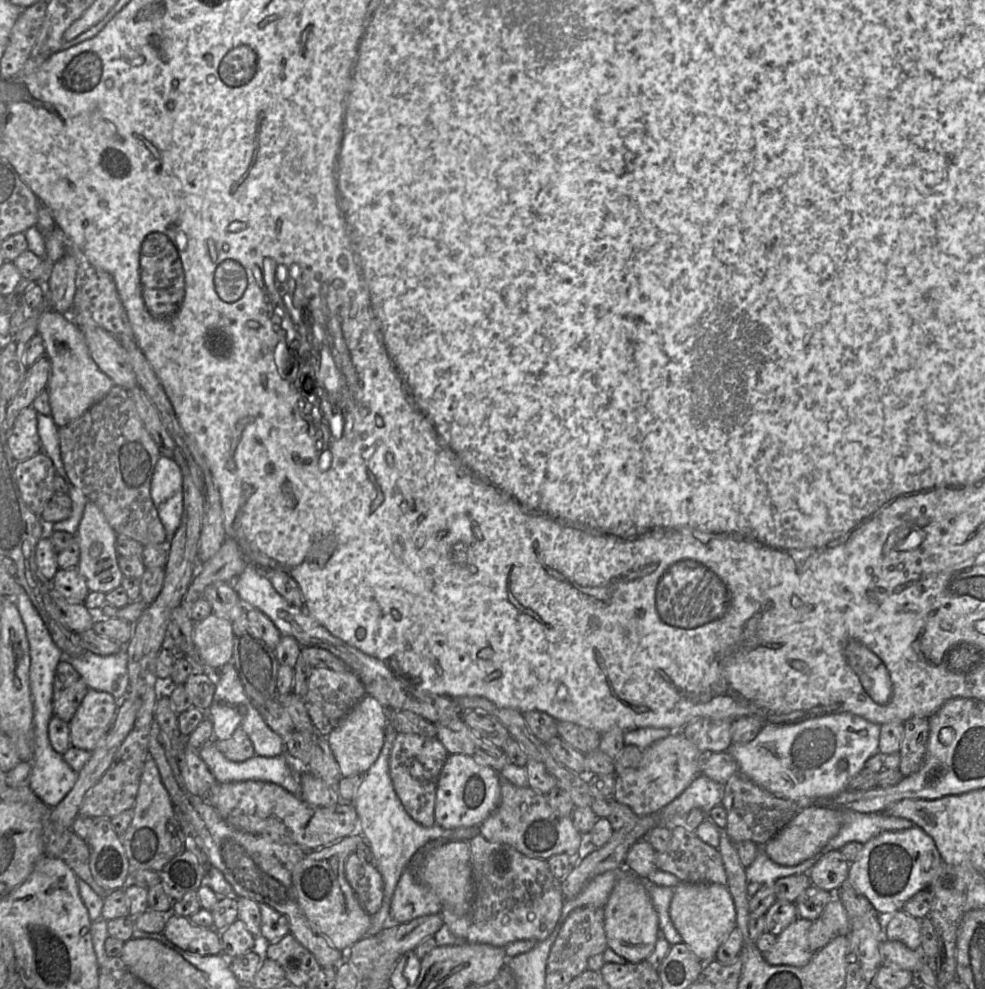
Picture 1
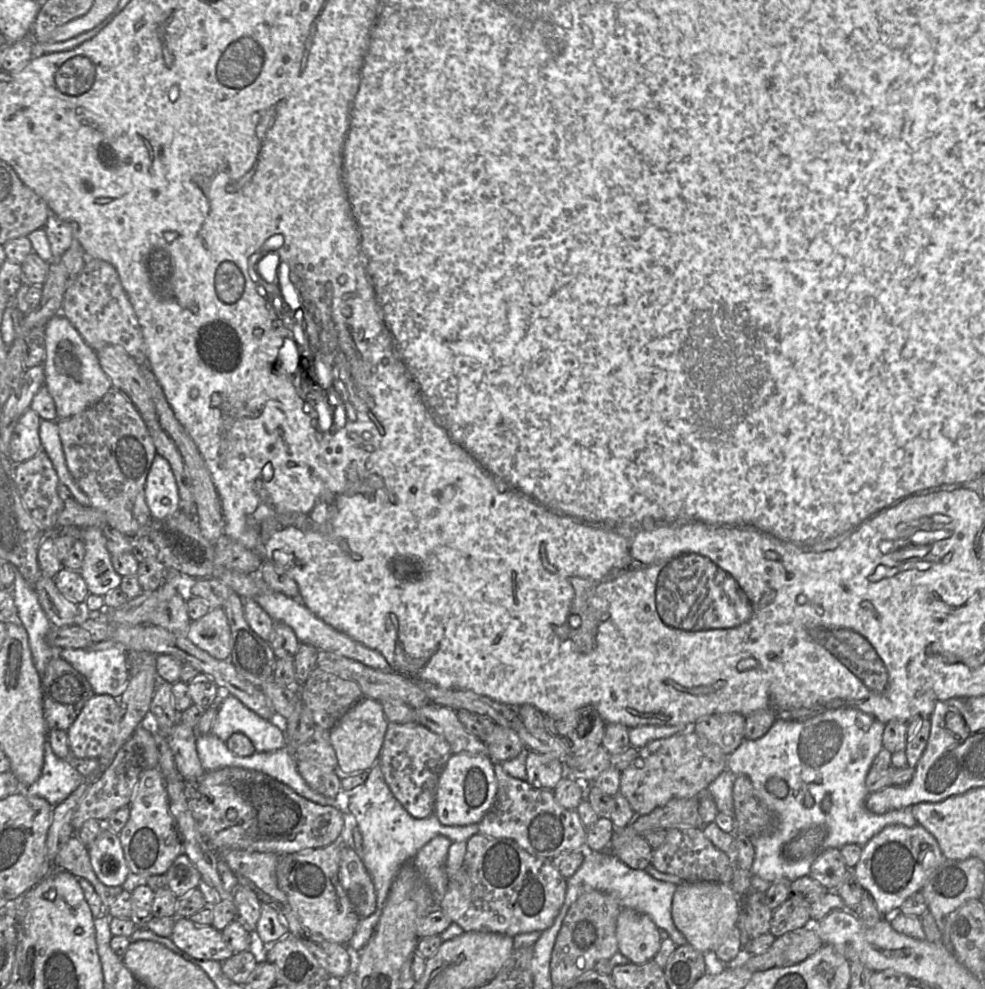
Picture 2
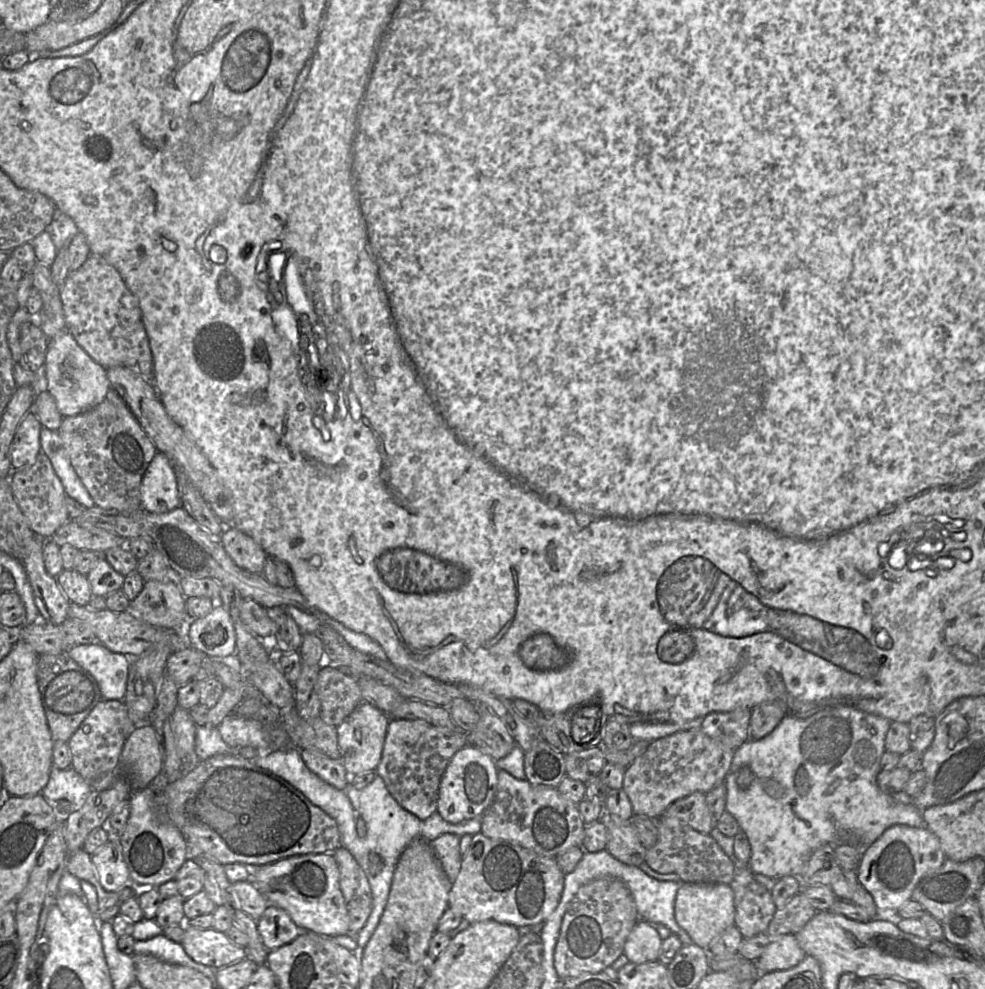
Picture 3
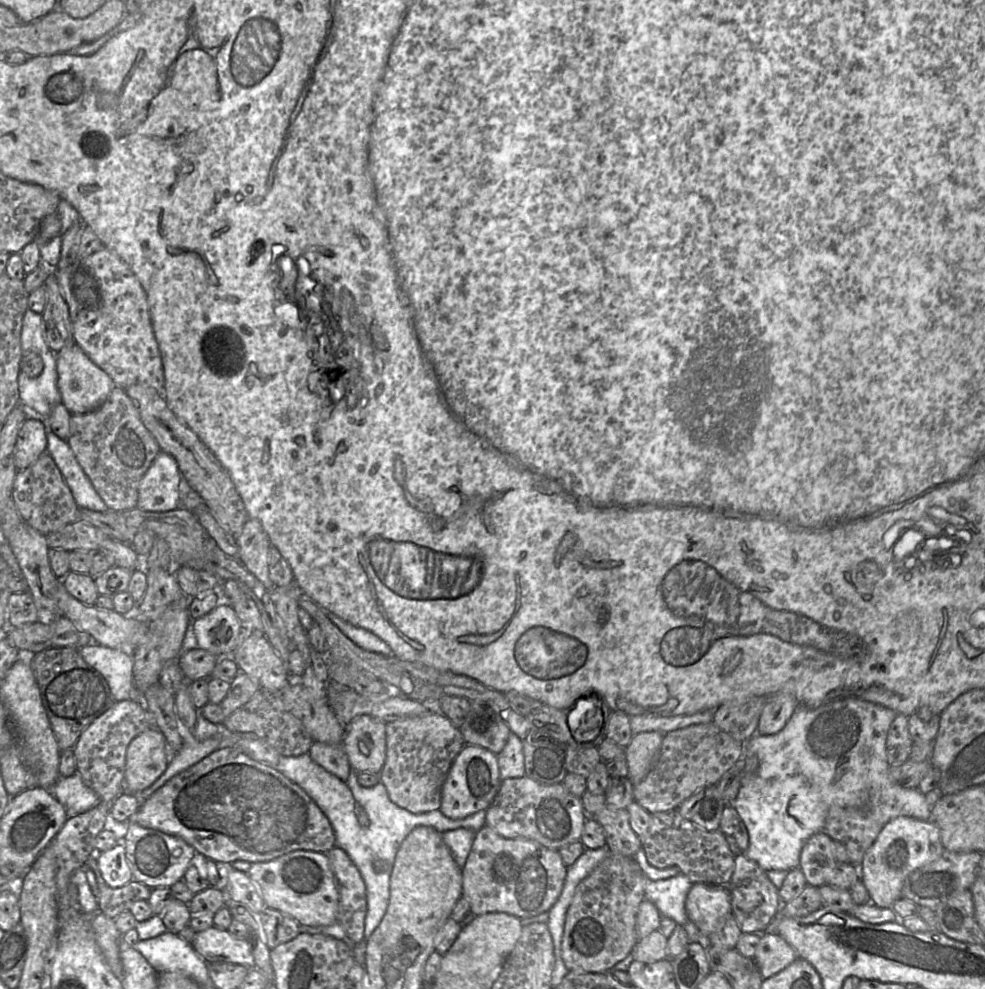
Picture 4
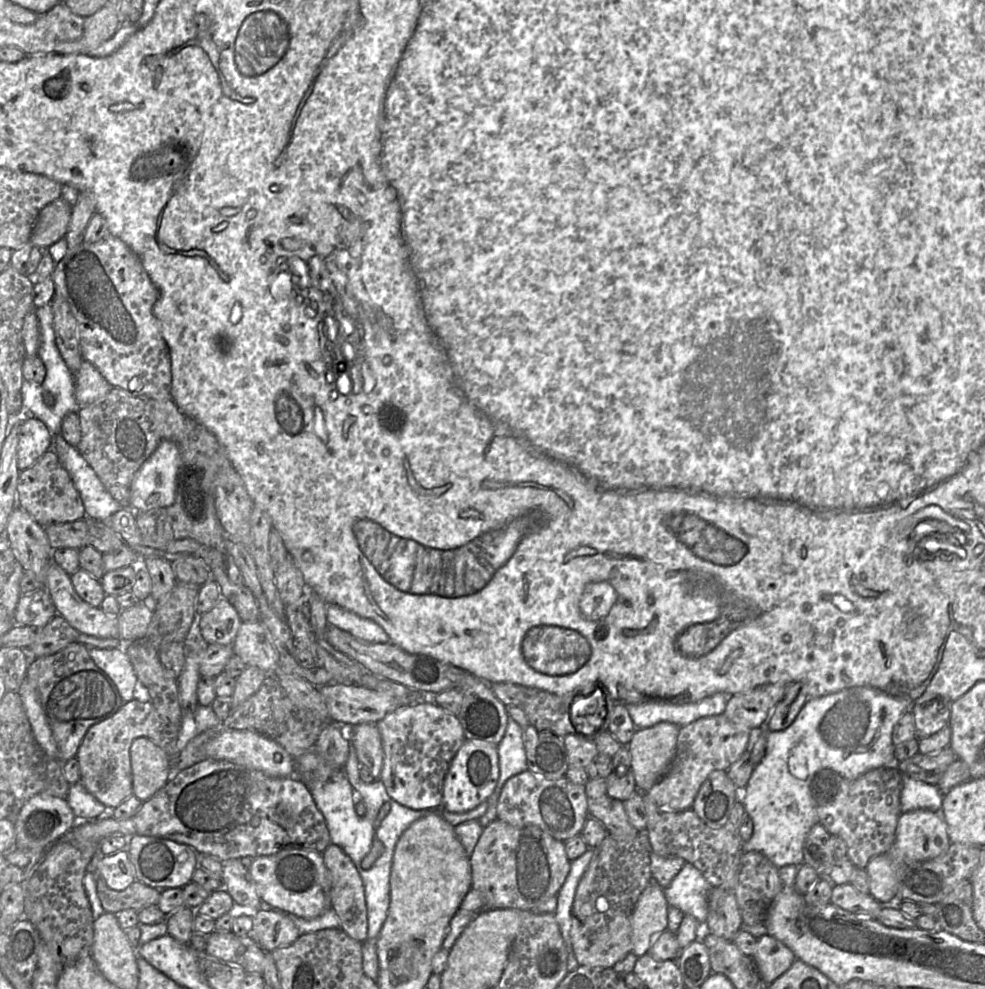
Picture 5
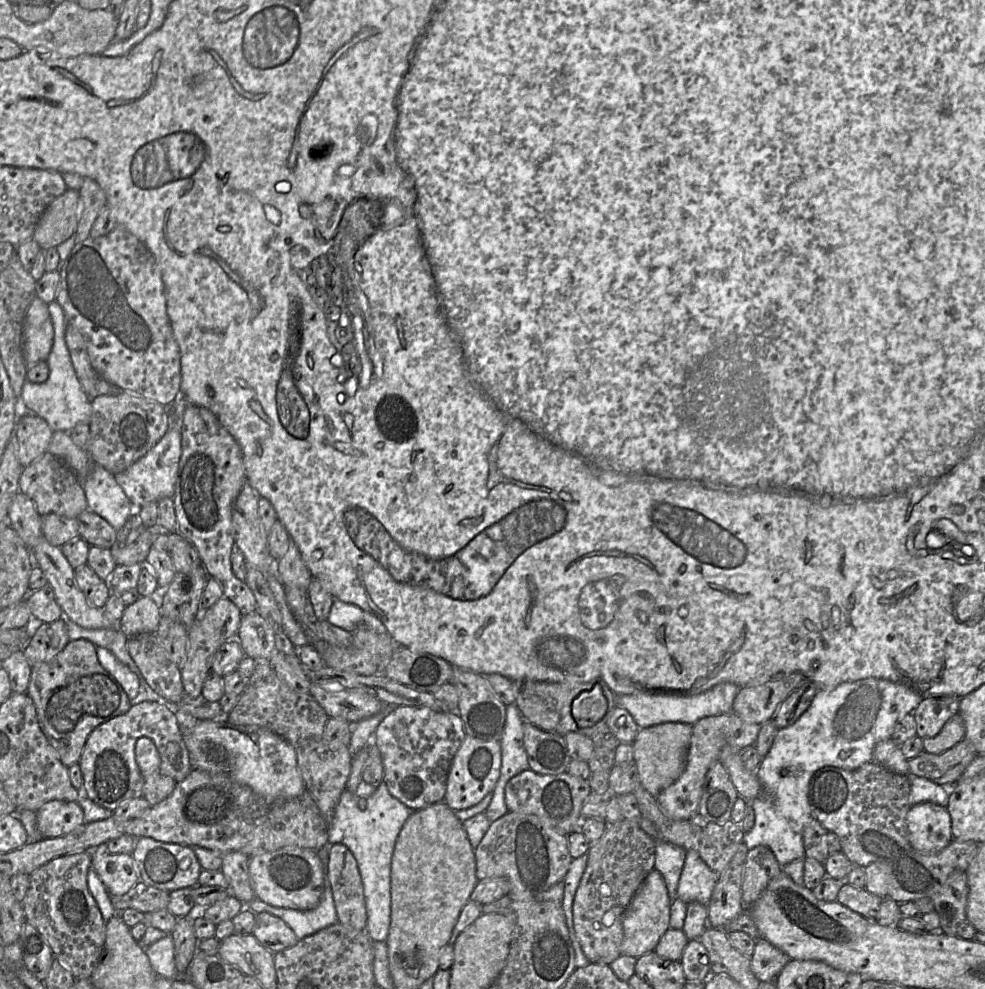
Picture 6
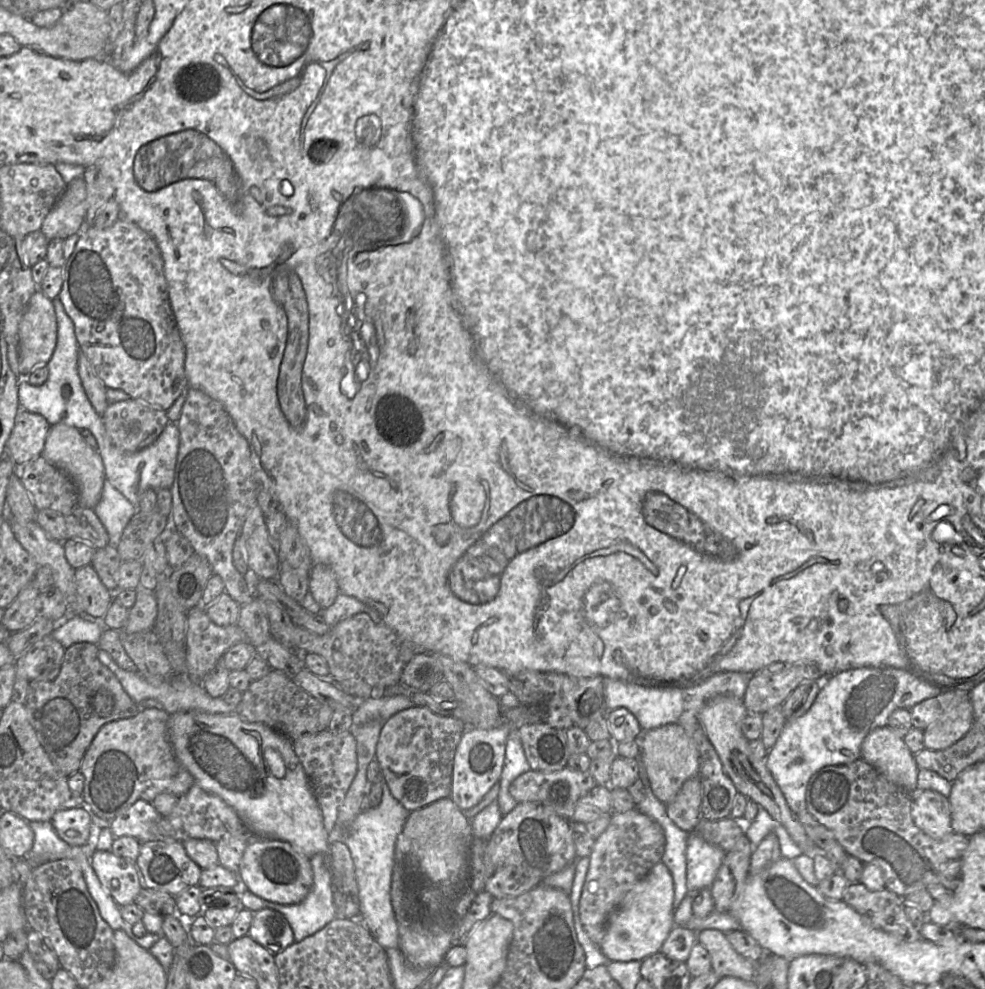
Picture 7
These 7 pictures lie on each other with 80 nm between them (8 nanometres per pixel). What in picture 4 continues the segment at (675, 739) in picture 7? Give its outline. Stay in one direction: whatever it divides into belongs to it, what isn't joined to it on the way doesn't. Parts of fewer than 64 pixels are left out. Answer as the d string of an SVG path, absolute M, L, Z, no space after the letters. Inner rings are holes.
M641 732L632 737L625 749L628 776L633 784L639 783L651 770L660 751L665 733Z

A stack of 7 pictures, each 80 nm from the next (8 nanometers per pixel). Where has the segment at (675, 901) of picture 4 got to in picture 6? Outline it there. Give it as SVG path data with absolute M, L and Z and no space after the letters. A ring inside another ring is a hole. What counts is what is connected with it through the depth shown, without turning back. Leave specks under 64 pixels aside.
M686 850L686 858L677 887L677 899L686 904L697 901L708 905L718 874L709 868L695 850Z

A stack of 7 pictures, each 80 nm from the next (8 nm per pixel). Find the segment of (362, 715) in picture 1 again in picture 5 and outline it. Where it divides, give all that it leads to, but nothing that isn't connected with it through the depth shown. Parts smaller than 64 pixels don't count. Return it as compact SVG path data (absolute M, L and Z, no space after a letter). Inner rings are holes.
M363 723L347 732L350 744L354 747L361 766L369 769L376 780L383 766L384 752L382 740L376 724Z

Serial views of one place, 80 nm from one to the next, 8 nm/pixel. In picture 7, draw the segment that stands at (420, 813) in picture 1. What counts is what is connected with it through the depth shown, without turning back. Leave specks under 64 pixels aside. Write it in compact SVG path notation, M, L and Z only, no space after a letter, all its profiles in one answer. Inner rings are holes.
M413 706L392 715L382 726L376 745L375 759L383 773L383 782L392 796L409 812L442 798L449 797L453 762L457 746L466 730L465 724L454 717L433 713L426 707Z

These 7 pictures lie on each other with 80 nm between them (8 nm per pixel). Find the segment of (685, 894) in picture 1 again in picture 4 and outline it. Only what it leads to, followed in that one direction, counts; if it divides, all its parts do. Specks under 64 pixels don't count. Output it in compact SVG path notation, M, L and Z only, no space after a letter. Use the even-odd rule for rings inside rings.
M693 883L685 910L700 934L708 938L732 914L729 885Z

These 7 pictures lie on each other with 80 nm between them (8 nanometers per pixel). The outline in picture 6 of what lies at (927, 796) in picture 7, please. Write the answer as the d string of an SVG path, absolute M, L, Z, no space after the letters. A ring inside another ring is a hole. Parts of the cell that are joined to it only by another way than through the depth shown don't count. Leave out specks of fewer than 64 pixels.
M932 802L912 805L906 823L909 841L918 851L936 853L953 840L951 817L945 806Z

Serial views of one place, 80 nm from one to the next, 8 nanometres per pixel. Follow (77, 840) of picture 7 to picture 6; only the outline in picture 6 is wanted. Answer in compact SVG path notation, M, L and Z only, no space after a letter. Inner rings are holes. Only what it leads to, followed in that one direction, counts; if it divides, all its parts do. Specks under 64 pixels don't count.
M53 800L36 811L37 826L44 838L70 833L85 823L84 812L77 802Z

